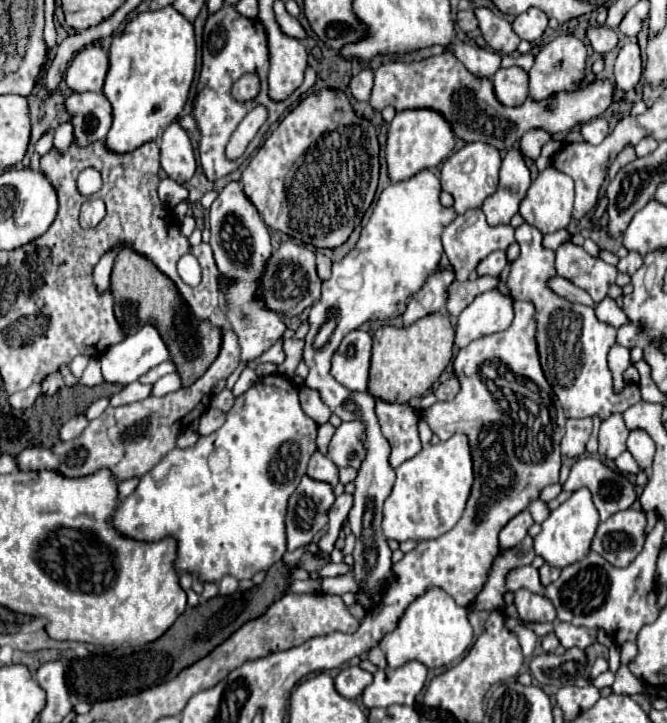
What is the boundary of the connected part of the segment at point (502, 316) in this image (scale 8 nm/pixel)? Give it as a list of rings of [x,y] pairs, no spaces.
[[[488,290],[474,298],[456,320],[456,344],[464,348],[472,340],[502,332],[514,318],[514,298],[500,290]]]

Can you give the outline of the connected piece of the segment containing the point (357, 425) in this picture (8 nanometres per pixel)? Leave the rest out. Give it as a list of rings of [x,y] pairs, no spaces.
[[[350,420],[342,422],[328,446],[328,458],[338,466],[352,466],[360,470],[364,458],[366,458],[366,424],[360,420]]]

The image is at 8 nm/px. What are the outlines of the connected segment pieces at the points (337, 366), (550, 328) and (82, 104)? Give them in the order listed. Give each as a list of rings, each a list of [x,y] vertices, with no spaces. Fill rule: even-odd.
[[[354,330],[344,336],[336,354],[332,356],[332,376],[348,390],[368,392],[372,358],[372,336],[364,330]]]
[[[530,224],[516,228],[520,256],[512,262],[508,274],[510,294],[516,300],[532,302],[536,308],[536,346],[542,372],[558,396],[566,418],[598,416],[600,420],[606,420],[610,414],[622,414],[640,402],[640,390],[638,384],[626,384],[622,392],[614,392],[612,372],[608,368],[608,350],[616,344],[616,328],[600,322],[588,306],[574,304],[548,288],[550,278],[556,276],[556,252],[544,248],[542,238],[544,234]]]
[[[102,92],[72,94],[66,106],[72,114],[74,138],[78,144],[92,144],[94,140],[106,138],[112,126],[112,104]]]

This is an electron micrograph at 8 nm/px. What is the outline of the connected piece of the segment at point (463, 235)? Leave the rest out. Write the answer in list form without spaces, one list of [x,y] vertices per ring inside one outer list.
[[[472,208],[468,212],[464,212],[462,216],[456,216],[442,232],[444,252],[456,272],[456,280],[466,280],[482,258],[486,258],[494,250],[506,250],[512,242],[514,242],[514,228],[510,224],[490,226],[484,218],[482,208]]]

